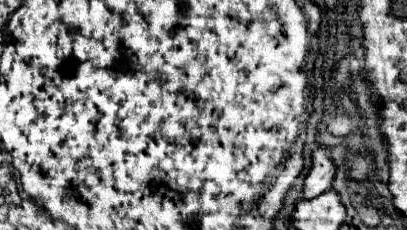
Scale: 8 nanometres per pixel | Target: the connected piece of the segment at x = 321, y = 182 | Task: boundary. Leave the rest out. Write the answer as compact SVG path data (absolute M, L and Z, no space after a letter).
M319 146L313 152L313 166L311 166L311 172L305 180L303 198L315 198L321 192L329 190L335 182L335 176L337 176L337 166L333 164L329 146Z

